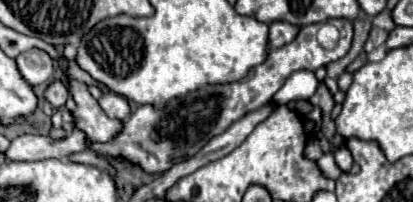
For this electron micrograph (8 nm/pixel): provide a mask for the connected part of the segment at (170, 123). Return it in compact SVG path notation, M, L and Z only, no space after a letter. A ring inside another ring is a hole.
M336 18L336 20L330 20L330 24L340 30L340 40L338 40L336 48L324 50L318 44L316 32L318 32L320 24L302 26L302 30L294 42L290 42L282 48L270 50L266 62L252 68L240 82L202 86L200 90L190 92L184 98L176 98L176 100L168 102L168 106L162 110L156 110L150 104L144 104L124 122L120 136L116 136L108 144L92 144L90 150L94 150L96 154L102 154L102 156L108 156L108 154L110 156L124 156L128 162L138 164L144 172L150 172L150 174L166 172L172 164L192 158L210 138L222 134L232 122L240 120L248 112L254 112L254 110L266 106L270 102L270 98L282 88L282 84L286 82L286 78L292 72L302 70L302 68L314 72L316 68L342 58L350 50L350 42L352 42L352 34L354 34L352 22L344 20L344 18Z

